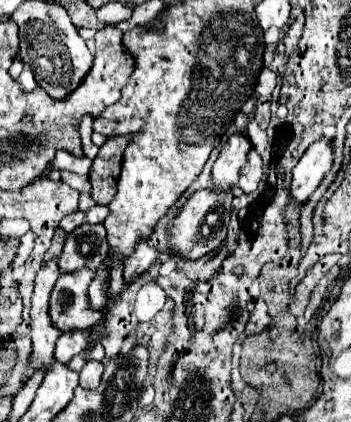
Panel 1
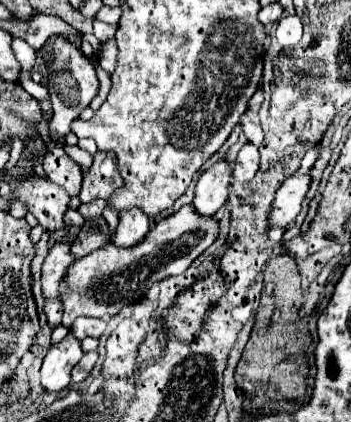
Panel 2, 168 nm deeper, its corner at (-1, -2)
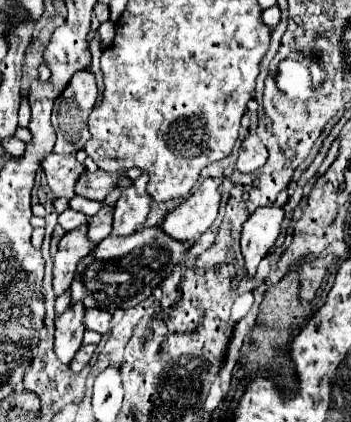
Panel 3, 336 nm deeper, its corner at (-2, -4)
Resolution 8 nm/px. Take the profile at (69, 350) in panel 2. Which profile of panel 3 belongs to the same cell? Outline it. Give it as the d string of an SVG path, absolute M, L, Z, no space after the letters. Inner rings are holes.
M74 305L72 309L64 311L62 317L56 319L54 353L64 365L70 365L70 361L74 359L76 351L82 345L82 333L84 333L82 317L84 317L84 307Z

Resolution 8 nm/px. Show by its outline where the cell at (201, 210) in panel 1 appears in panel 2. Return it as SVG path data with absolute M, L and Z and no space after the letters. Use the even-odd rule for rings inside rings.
M191 205L181 207L177 213L161 219L149 235L137 247L121 249L113 243L101 247L101 251L93 251L93 255L85 255L77 259L69 267L67 283L63 283L61 299L63 299L63 319L65 327L71 327L73 319L83 317L99 317L111 319L125 305L133 305L141 301L151 285L159 283L165 277L181 275L189 269L189 265L217 239L217 221L213 217L201 217L193 211Z

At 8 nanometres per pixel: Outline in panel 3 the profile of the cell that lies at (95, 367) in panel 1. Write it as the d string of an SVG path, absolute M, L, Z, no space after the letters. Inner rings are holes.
M82 345L82 347L80 347L74 363L70 363L72 373L80 373L80 371L90 363L90 359L92 359L92 355L94 355L94 349L96 349L94 345Z

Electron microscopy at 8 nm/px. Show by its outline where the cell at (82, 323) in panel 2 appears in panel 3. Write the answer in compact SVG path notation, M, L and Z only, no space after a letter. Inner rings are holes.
M86 309L86 313L84 313L84 327L104 335L110 329L110 319L112 319L112 315L102 311L102 309Z

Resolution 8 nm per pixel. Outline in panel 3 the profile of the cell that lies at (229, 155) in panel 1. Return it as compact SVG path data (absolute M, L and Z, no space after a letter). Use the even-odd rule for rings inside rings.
M212 177L190 195L180 207L170 211L162 221L162 229L176 241L194 243L216 219L220 207L220 191Z

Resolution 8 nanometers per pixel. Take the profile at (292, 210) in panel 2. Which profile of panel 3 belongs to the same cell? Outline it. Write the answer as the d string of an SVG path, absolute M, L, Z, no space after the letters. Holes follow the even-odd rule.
M268 203L258 207L242 227L242 255L248 267L248 273L254 275L258 263L268 255L270 247L282 233L284 221L284 203Z

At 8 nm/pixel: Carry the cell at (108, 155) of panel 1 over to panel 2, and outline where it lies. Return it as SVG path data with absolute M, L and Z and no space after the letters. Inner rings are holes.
M97 151L93 165L87 169L87 173L83 175L83 185L81 185L81 193L79 199L83 203L89 203L93 199L109 199L113 195L115 189L123 187L123 179L117 171L117 159L111 153L103 153Z

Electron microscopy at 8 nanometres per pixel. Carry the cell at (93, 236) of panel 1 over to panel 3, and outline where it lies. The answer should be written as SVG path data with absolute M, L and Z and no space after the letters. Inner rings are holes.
M102 207L94 217L88 219L88 239L94 243L100 243L102 239L106 239L112 231L112 207Z

